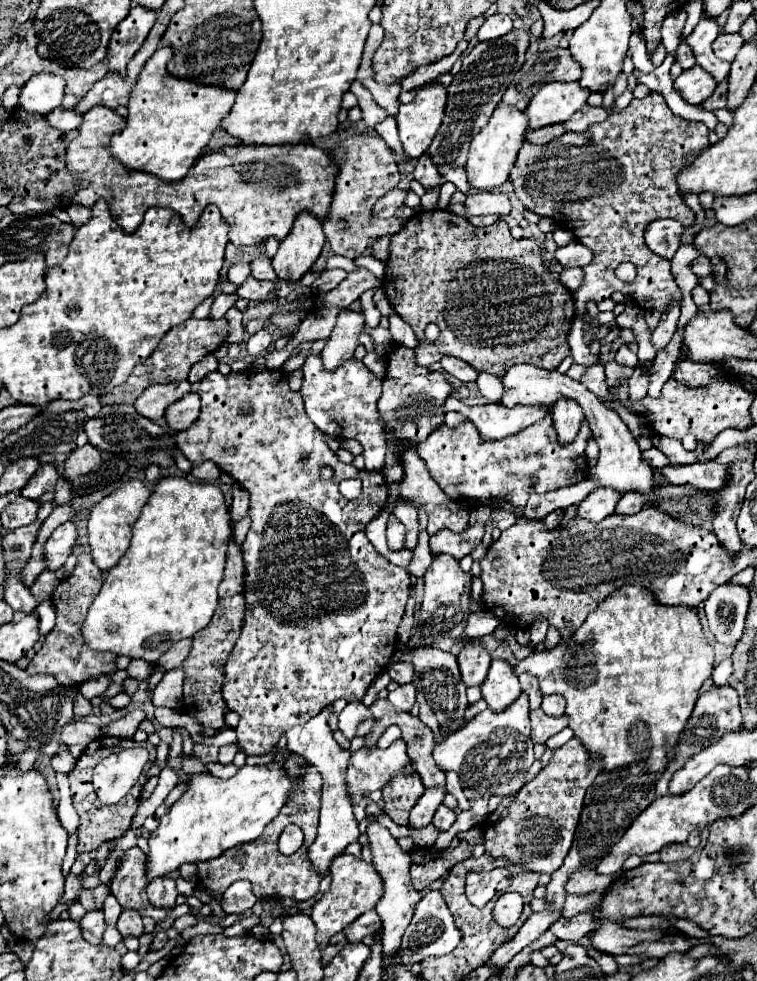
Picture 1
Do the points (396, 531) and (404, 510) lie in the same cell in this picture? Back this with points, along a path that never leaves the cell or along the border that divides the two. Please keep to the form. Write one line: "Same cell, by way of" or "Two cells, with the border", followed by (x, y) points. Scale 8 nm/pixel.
Two cells, with the border (393, 514), (394, 517), (397, 517), (406, 526), (405, 547)

